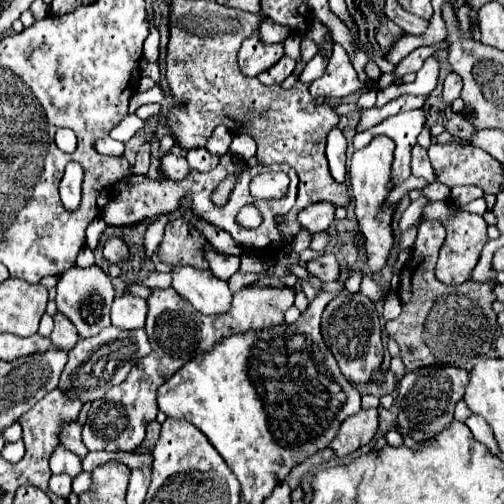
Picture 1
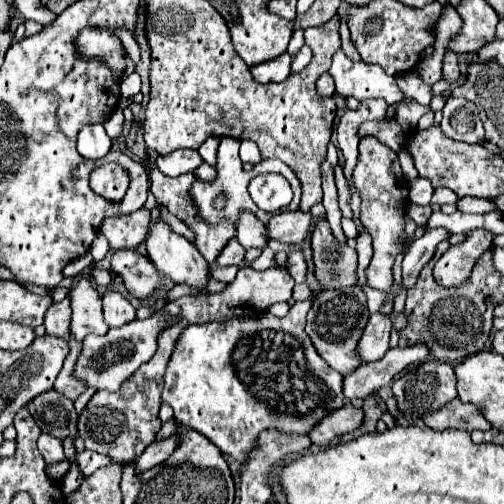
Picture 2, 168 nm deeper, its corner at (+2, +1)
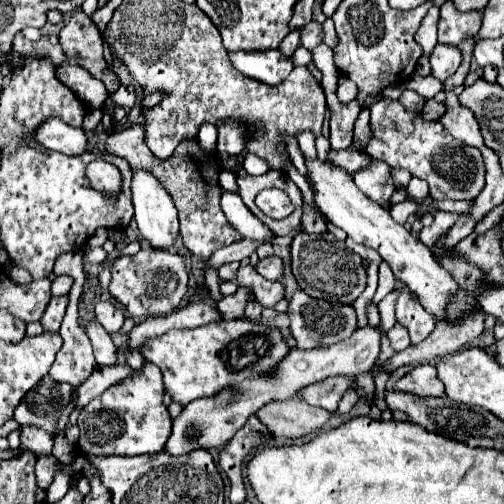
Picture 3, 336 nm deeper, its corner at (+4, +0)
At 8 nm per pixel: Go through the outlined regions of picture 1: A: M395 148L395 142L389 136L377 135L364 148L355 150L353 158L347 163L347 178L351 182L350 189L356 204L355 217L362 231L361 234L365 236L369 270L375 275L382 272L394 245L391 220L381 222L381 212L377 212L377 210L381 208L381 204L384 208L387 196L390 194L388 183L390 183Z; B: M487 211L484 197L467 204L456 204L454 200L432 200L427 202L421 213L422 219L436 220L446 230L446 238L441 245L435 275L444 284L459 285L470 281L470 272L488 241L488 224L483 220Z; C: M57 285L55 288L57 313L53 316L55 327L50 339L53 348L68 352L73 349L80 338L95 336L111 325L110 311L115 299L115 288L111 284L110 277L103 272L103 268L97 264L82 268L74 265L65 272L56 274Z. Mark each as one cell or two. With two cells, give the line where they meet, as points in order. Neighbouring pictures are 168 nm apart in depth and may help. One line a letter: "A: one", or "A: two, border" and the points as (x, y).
A: one
B: two, border (454, 205), (460, 209), (482, 215)
C: two, border (58, 311), (74, 326), (80, 337)

